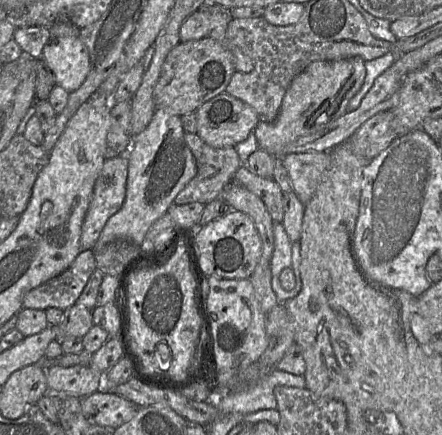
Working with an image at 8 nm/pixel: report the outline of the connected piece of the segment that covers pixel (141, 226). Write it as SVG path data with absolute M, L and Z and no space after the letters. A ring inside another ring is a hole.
M156 108L147 128L131 136L126 195L121 209L109 218L98 243L128 240L141 245L150 227L165 215L177 195L196 176L196 160L185 142L181 117Z

